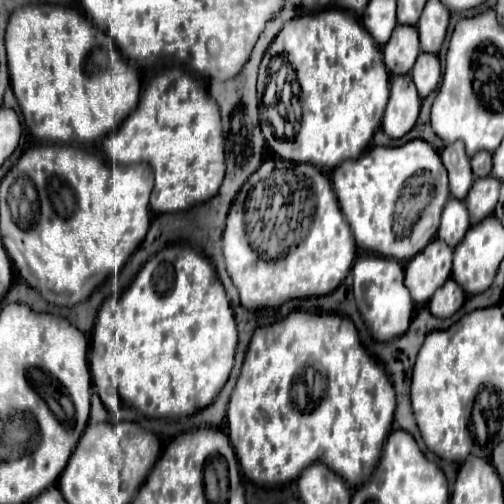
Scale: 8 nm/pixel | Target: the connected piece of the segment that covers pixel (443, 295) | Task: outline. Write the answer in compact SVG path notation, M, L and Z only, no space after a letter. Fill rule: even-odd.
M450 278L442 288L436 290L432 300L428 302L428 310L436 318L450 318L454 312L460 310L464 300L466 300L464 290Z

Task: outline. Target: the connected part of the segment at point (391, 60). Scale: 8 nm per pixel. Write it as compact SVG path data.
M396 26L390 42L384 46L384 64L392 76L408 74L420 54L420 42L414 26Z

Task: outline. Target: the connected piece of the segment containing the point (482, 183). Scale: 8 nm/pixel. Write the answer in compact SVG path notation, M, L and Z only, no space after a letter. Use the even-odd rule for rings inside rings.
M492 176L484 180L476 180L466 196L466 208L470 212L472 224L478 224L484 220L484 216L492 216L492 208L496 208L500 182Z

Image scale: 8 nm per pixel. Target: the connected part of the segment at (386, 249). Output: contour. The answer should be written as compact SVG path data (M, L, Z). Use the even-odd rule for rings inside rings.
M412 140L412 142L408 142L404 146L398 146L398 148L374 146L368 152L364 152L360 158L346 160L344 164L340 164L334 170L332 186L334 186L334 192L338 196L340 208L342 208L344 216L346 216L350 228L352 228L356 246L364 252L374 252L374 254L380 254L380 256L402 258L402 260L410 260L412 256L416 256L416 252L420 252L428 242L434 240L438 224L440 224L442 208L444 208L446 200L450 198L448 176L446 176L444 164L442 164L438 152L424 140ZM422 170L428 170L438 178L436 180L436 184L438 184L436 190L438 192L436 192L436 200L430 208L432 218L424 220L424 242L412 242L410 250L404 252L406 248L394 248L394 242L396 242L396 234L394 234L394 228L392 228L394 226L394 206L396 206L398 196L400 196L402 184L410 176L414 176Z

